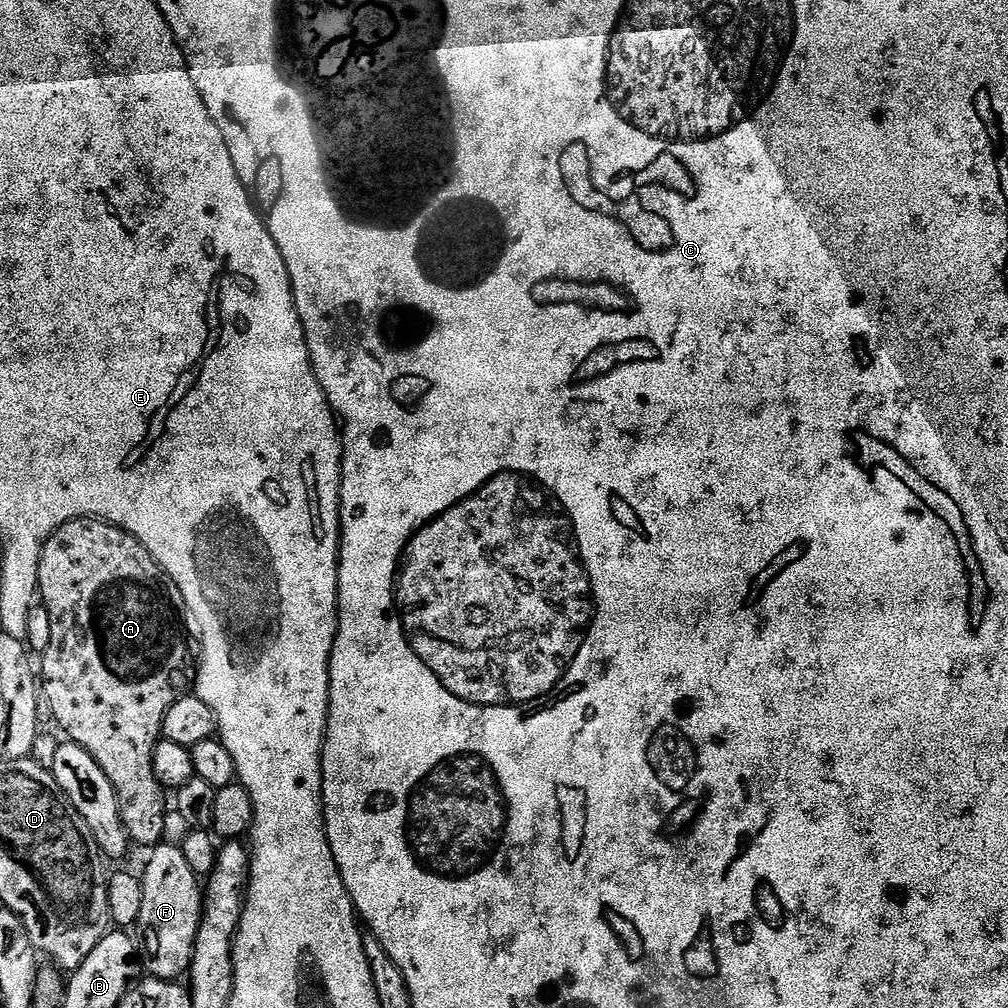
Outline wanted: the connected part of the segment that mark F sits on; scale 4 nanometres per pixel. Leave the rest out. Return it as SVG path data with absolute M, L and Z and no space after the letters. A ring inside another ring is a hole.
M161 842L147 853L148 865L142 871L142 914L138 914L134 925L134 936L138 941L138 955L142 961L145 973L164 980L160 982L172 982L180 975L187 973L192 966L194 954L194 942L198 938L198 926L200 915L204 909L202 884L198 876L190 868L183 854L181 845Z

